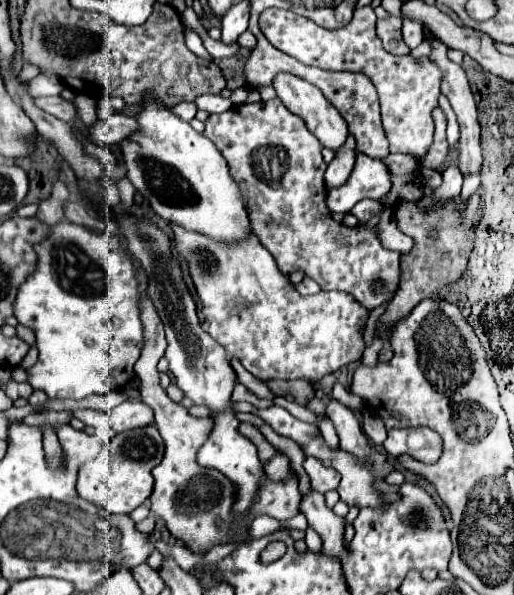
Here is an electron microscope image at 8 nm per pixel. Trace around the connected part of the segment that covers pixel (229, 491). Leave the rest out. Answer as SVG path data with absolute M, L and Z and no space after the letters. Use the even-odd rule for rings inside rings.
M128 254L128 256L136 266L138 306L140 306L142 326L144 326L144 348L142 348L140 360L134 366L134 372L142 382L142 388L140 388L142 400L154 410L154 418L156 418L154 422L156 422L160 436L164 438L164 446L166 446L162 462L152 470L156 484L154 484L154 492L150 496L150 502L152 502L150 514L156 518L162 518L166 522L168 530L174 534L174 538L182 540L192 552L204 552L204 550L212 548L214 544L228 542L228 536L216 526L216 520L222 518L226 524L232 522L230 508L234 502L234 486L228 484L228 478L224 478L220 472L216 472L212 468L202 468L196 464L196 452L206 442L206 438L212 430L212 420L190 416L186 408L182 408L178 402L172 402L166 396L166 392L158 386L156 364L164 356L164 350L166 350L164 324L162 324L160 316L156 314L152 300L148 298L148 278L146 278L140 262L132 254Z

